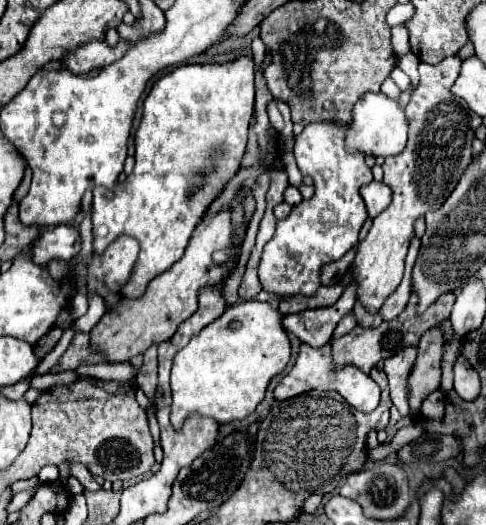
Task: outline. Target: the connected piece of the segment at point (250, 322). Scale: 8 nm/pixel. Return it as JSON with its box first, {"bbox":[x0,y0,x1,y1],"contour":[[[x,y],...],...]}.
{"bbox":[170,300,290,430],"contour":[[[248,300],[244,304],[228,306],[220,318],[216,318],[206,328],[202,328],[200,334],[190,338],[190,342],[174,356],[174,366],[172,366],[170,422],[176,430],[180,430],[192,414],[214,418],[218,424],[230,424],[234,420],[246,418],[256,410],[256,406],[264,398],[270,378],[280,374],[290,358],[290,340],[280,324],[280,318],[282,314],[270,304]]]}

